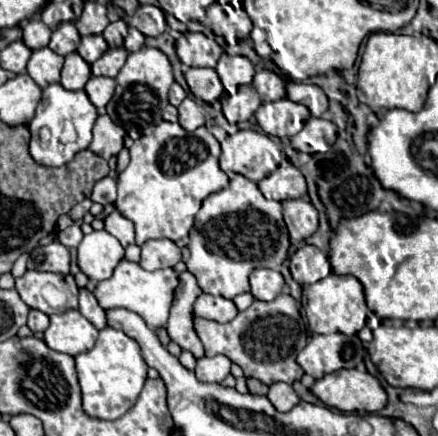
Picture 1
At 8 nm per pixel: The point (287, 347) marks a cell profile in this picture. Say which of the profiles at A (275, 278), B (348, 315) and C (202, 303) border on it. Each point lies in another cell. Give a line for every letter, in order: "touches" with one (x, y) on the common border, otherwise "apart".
A: touches (271, 299)
B: touches (303, 318)
C: touches (216, 321)

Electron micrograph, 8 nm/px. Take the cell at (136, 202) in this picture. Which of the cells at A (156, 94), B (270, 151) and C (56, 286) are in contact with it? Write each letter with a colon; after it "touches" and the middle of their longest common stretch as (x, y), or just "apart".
A: touches (154, 128)
B: touches (219, 165)
C: apart

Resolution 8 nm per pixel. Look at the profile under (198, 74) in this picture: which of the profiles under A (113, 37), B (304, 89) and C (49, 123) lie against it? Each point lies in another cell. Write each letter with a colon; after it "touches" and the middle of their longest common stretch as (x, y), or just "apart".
A: apart
B: apart
C: apart

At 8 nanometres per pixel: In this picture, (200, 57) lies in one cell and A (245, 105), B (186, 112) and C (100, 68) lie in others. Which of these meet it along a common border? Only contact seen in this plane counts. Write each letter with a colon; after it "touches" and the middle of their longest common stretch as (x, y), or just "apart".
A: apart
B: apart
C: apart

